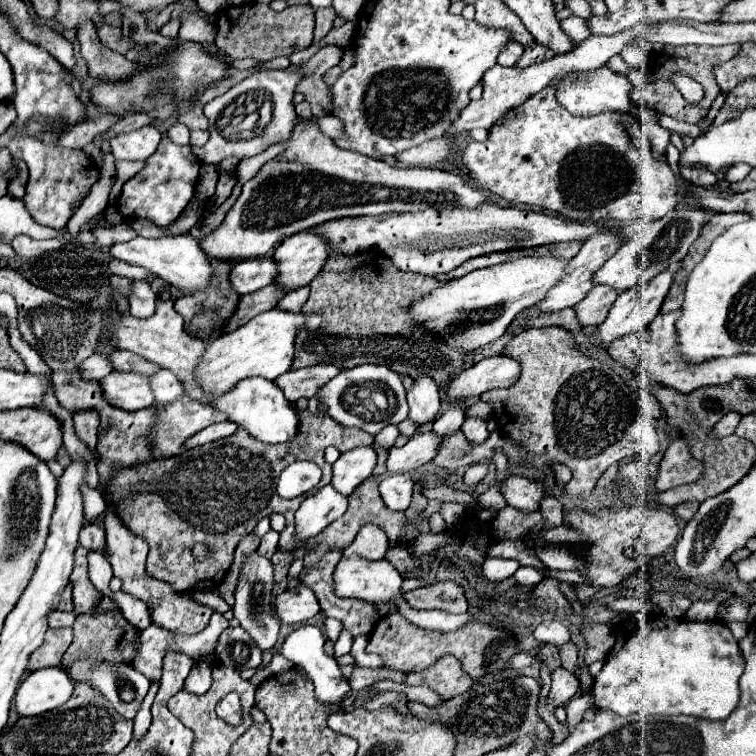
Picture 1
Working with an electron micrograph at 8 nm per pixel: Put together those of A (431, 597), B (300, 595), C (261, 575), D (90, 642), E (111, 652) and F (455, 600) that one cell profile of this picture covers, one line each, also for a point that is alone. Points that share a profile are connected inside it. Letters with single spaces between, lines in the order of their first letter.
A F
B
C
D E

